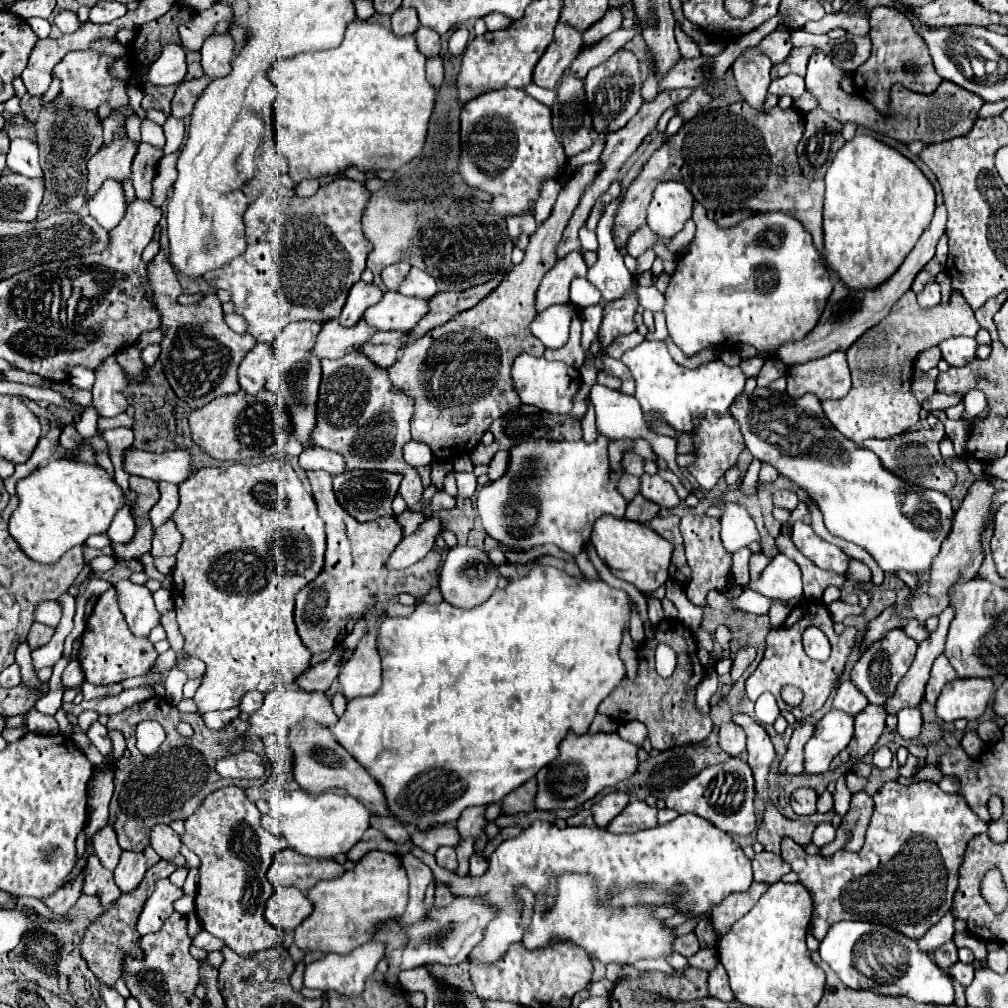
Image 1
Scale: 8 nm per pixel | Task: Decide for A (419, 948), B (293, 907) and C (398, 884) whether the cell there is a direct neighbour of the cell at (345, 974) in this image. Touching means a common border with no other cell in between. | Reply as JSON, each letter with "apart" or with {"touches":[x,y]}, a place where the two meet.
{"A":{"touches":[384,943]},"B":"apart","C":{"touches":[350,952]}}

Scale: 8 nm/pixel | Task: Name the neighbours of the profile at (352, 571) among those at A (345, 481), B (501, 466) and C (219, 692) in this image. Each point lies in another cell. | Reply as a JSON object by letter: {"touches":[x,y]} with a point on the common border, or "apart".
{"A":{"touches":[348,512]},"B":"apart","C":{"touches":[310,580]}}

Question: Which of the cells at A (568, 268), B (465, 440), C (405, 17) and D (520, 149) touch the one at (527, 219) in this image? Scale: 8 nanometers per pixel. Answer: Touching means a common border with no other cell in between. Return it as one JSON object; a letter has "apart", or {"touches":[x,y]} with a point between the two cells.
{"A":"apart","B":{"touches":[534,230]},"C":"apart","D":{"touches":[518,213]}}

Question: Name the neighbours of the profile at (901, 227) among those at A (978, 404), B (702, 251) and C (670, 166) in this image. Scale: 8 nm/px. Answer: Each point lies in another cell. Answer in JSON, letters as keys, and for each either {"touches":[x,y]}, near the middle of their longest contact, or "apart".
{"A":"apart","B":{"touches":[824,262]},"C":{"touches":[822,226]}}

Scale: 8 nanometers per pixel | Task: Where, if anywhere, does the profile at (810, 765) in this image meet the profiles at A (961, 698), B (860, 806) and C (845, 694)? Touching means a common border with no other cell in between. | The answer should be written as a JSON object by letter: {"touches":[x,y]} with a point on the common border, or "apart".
{"A":"apart","B":"apart","C":{"touches":[842,711]}}

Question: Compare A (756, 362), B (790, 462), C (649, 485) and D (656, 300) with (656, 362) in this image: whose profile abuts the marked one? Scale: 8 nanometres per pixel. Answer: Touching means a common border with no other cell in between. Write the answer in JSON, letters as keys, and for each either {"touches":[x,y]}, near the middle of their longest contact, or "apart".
{"A":{"touches":[743,371]},"B":{"touches":[734,400]},"C":"apart","D":"apart"}

